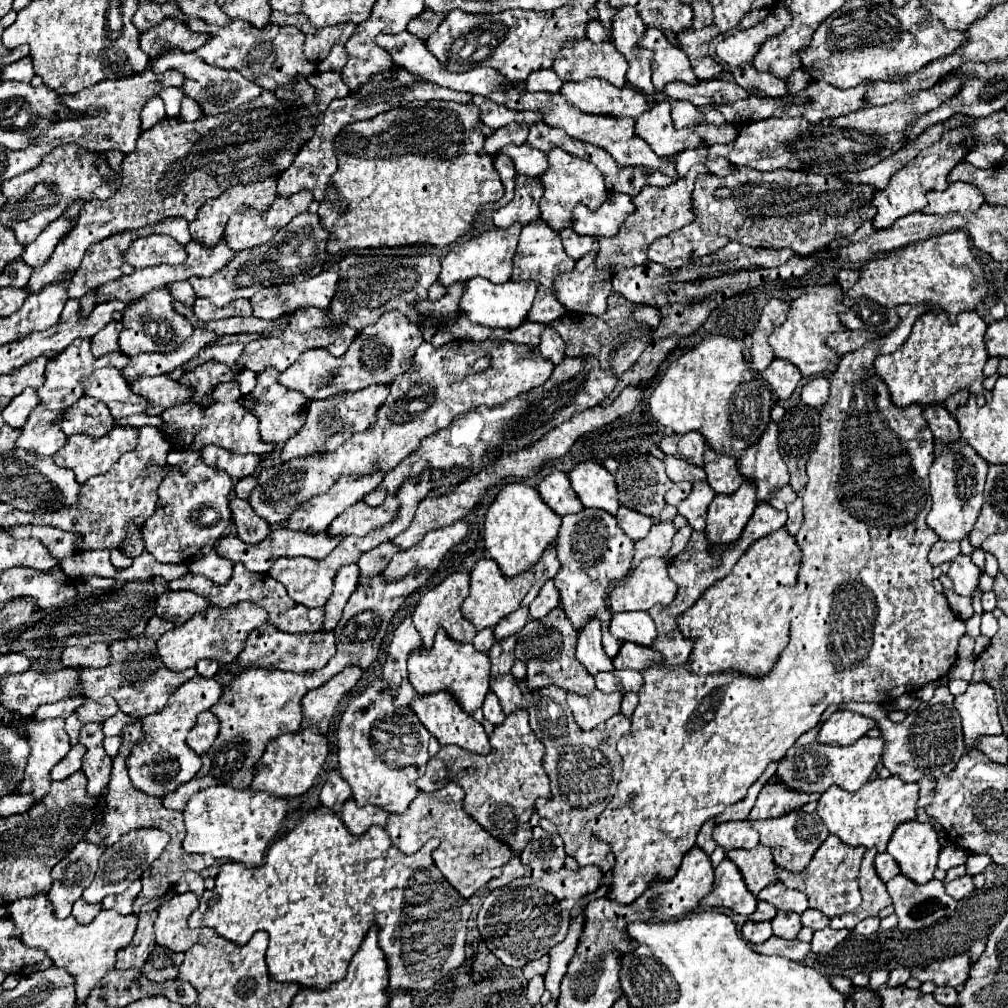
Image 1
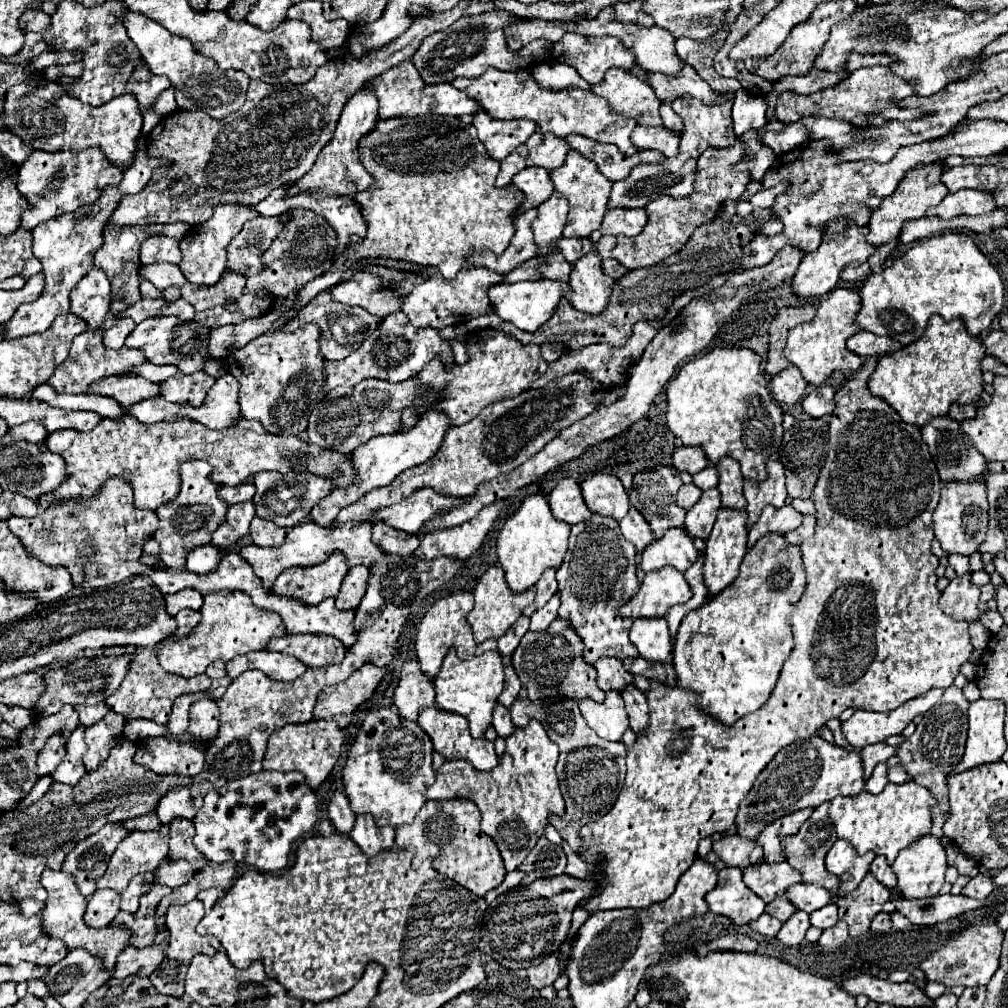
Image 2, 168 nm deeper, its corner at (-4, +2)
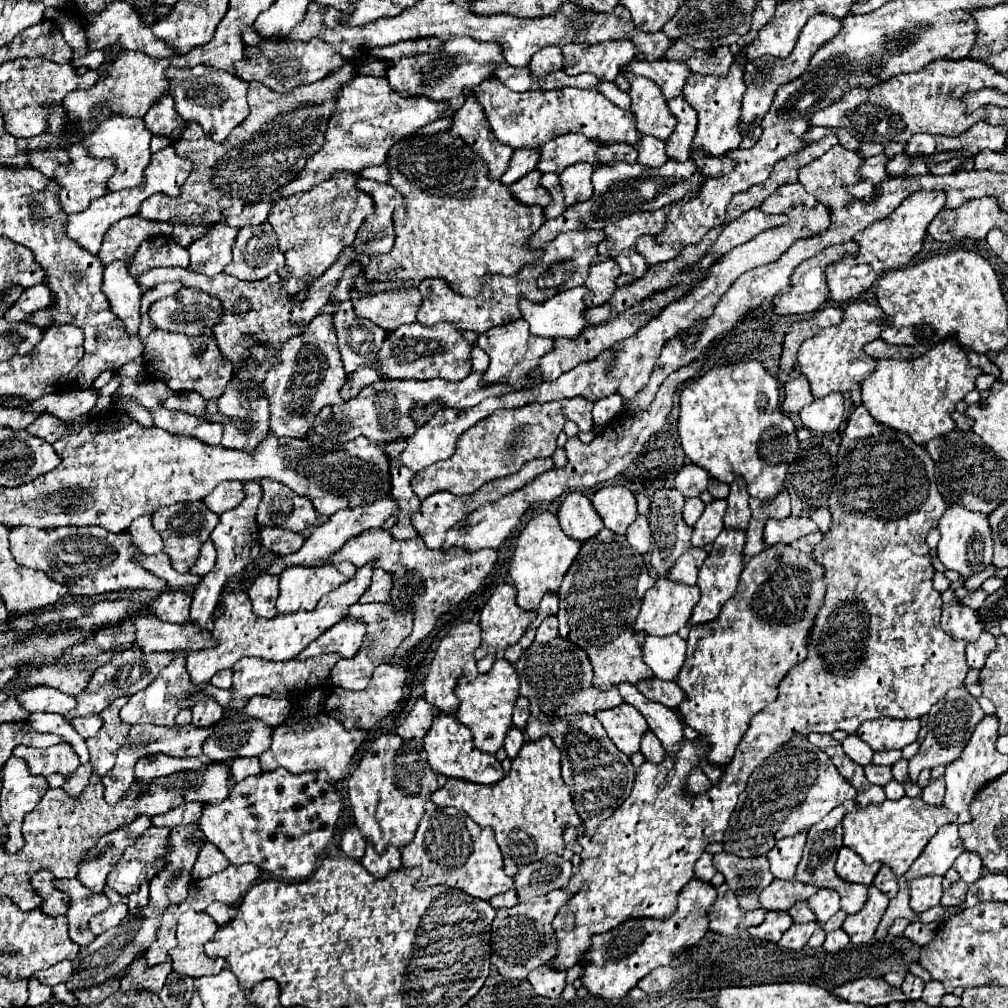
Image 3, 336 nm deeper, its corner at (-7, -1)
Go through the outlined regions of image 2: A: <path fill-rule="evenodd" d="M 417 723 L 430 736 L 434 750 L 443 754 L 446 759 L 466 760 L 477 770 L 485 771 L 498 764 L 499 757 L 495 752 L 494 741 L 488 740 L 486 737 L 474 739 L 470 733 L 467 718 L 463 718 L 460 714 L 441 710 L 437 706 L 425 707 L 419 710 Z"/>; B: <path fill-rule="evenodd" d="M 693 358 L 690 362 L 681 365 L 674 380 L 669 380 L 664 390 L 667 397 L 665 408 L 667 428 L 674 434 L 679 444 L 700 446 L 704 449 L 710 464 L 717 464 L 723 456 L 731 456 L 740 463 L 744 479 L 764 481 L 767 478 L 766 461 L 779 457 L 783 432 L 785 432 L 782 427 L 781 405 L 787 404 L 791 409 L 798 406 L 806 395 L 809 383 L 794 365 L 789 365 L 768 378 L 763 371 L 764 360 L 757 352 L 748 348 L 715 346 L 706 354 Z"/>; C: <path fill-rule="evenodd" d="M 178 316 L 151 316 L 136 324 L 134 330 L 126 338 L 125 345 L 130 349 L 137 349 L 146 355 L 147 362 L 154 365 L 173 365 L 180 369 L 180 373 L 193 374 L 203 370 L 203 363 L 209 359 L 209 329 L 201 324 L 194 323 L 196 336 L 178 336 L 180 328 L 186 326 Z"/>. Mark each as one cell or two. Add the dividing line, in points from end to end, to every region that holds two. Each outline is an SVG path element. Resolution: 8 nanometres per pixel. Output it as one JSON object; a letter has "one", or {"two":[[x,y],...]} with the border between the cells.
{"A":"one","B":{"two":[[768,378],[769,390],[772,396],[781,404]]},"C":"one"}

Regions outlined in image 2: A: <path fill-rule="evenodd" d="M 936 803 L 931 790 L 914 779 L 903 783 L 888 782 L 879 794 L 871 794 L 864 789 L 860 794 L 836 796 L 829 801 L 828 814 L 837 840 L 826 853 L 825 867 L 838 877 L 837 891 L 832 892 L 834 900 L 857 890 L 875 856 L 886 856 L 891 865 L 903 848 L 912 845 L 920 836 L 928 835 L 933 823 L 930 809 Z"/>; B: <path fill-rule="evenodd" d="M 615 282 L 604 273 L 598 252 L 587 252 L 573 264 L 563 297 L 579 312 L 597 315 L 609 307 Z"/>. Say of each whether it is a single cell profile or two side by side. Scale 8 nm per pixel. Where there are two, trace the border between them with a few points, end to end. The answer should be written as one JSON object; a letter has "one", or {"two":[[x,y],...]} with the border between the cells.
{"A":{"two":[[837,838],[845,839],[859,853],[870,850],[876,855]]},"B":"one"}

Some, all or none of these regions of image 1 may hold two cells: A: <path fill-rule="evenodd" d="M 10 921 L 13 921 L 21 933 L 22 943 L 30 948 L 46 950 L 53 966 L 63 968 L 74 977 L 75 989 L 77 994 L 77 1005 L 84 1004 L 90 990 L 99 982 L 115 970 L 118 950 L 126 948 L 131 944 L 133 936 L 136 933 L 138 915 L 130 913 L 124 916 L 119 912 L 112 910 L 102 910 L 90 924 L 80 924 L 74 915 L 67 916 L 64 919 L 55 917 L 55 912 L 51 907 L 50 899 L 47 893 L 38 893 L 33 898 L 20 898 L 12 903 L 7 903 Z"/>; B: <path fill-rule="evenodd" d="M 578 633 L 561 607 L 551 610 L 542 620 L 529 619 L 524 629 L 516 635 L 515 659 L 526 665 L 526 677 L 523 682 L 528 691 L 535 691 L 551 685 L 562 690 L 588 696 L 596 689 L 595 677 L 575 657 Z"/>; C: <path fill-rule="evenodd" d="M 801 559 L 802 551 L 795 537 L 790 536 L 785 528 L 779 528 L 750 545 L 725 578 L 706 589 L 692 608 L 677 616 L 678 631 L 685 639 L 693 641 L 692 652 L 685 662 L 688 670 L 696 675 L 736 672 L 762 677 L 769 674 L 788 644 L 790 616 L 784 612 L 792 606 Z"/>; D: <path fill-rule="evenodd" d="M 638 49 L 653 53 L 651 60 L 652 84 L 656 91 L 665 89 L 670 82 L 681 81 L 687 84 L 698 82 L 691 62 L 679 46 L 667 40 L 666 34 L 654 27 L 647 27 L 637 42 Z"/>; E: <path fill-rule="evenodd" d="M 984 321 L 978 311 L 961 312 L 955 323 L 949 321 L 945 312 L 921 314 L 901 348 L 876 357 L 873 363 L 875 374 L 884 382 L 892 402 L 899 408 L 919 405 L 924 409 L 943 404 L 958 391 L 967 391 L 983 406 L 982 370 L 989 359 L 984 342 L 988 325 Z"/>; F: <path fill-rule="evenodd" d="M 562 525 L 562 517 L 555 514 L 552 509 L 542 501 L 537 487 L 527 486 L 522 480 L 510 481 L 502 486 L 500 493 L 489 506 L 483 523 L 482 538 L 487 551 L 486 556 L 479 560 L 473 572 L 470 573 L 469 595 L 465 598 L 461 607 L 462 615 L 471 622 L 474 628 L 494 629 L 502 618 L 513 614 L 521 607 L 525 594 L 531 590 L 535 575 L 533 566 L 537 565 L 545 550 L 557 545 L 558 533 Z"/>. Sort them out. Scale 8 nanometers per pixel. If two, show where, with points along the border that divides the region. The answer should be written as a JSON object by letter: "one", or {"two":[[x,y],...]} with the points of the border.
{"A":"one","B":"one","C":"one","D":"one","E":"one","F":{"two":[[486,556],[491,558],[508,578],[514,577],[526,570],[531,570]]}}

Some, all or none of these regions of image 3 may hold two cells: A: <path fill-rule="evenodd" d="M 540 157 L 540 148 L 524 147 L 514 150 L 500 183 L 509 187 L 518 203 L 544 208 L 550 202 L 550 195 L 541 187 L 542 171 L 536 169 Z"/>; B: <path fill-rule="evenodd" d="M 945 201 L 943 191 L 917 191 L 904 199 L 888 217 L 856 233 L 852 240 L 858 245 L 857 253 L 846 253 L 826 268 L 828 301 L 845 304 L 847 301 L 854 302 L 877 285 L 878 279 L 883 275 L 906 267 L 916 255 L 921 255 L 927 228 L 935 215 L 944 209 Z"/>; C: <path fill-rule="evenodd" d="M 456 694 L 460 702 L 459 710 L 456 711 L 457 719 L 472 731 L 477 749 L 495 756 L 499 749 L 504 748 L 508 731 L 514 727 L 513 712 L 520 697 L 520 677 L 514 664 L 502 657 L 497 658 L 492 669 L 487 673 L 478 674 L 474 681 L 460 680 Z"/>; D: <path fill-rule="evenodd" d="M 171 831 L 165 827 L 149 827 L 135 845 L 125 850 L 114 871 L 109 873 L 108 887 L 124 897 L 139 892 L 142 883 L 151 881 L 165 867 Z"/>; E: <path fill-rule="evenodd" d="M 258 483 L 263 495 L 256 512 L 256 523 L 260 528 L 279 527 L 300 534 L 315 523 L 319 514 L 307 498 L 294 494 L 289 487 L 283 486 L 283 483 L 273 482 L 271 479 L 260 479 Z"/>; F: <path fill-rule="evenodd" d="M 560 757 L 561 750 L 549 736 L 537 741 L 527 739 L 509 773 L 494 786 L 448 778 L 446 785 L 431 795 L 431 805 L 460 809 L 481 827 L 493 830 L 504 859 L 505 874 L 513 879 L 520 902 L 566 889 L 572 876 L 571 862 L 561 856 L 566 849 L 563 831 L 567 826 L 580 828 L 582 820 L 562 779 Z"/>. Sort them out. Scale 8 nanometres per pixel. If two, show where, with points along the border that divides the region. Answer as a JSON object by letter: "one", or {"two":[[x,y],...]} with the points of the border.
{"A":{"two":[[535,169],[524,174],[508,186]]},"B":"one","C":"one","D":"one","E":"one","F":{"two":[[560,856],[555,853],[545,854],[539,860],[524,864],[512,878]]}}

